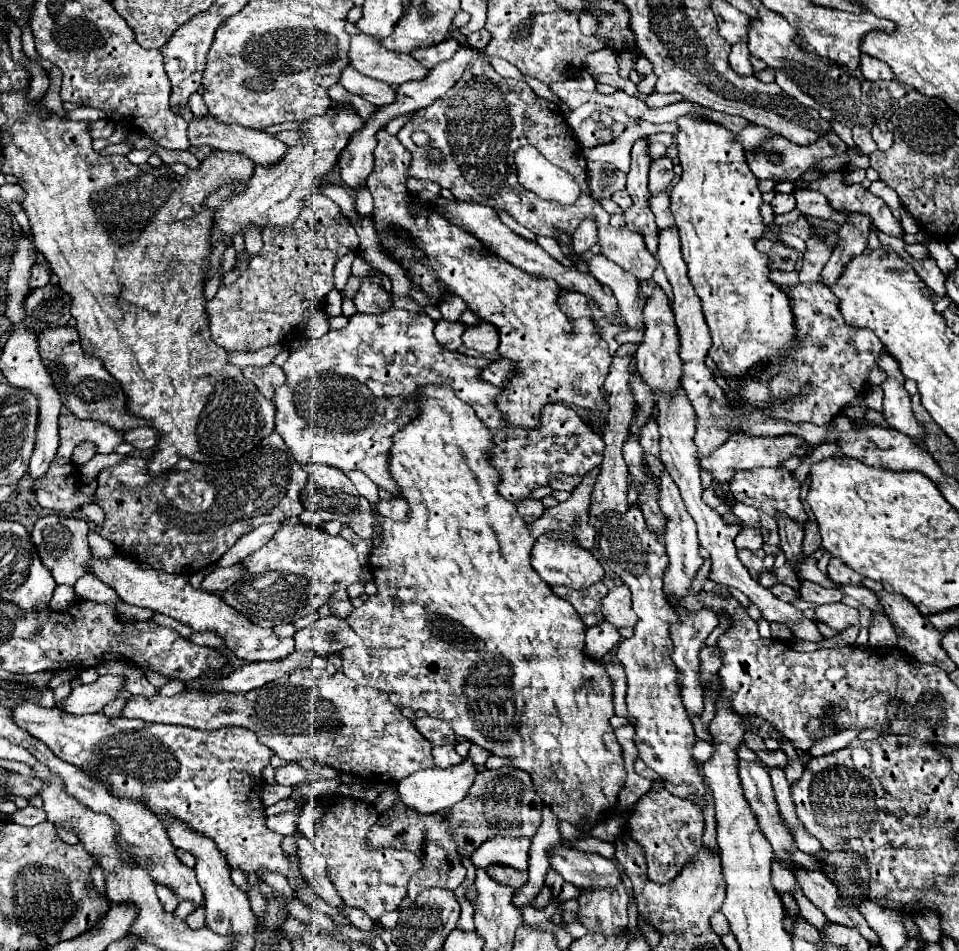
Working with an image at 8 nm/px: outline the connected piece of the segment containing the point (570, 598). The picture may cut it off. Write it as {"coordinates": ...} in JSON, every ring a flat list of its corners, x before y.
{"coordinates":[[596,583,588,589,568,589,568,587,552,587,552,591,568,601,580,615,586,627,594,627,596,623,604,623,604,615,600,611,600,601,608,593,604,583]]}

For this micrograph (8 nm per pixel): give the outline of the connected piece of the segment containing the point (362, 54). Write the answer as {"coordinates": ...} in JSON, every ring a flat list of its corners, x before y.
{"coordinates":[[352,35,350,65,368,77,386,81,388,85,402,85,412,79,424,79,428,73,428,69,420,67,412,55,382,49,376,45,376,39,368,35]]}

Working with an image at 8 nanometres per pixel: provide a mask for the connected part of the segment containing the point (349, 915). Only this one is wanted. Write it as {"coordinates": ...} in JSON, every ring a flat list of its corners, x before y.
{"coordinates":[[346,905,346,907,340,907,338,911,344,913,346,919,348,919,352,925,356,925,358,929,364,929,364,931,366,931,366,929,372,927,372,921,364,915,364,911,360,911,360,909,356,909,356,907,348,907,348,905]]}

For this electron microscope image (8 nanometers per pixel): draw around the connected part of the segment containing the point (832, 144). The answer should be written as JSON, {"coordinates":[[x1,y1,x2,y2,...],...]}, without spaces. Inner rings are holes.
{"coordinates":[[750,125,748,129,742,129,736,139,742,141,742,145,758,145,760,153,758,155,752,155,752,151,748,149,748,167,752,169,752,173,758,177,758,179,772,179,772,181,796,181,802,173,806,171,816,171,816,163,822,161,824,157,832,157,836,153,844,153,846,151,846,145,842,143,842,139,830,131,828,135,820,137,816,143,812,145,806,145,806,147,800,147,796,143,790,143,788,139,784,139,782,135,772,135,770,139,766,139,768,133,764,127,760,125],[764,151,770,151,770,155,780,155,780,163,772,163,770,157,764,157]]}

